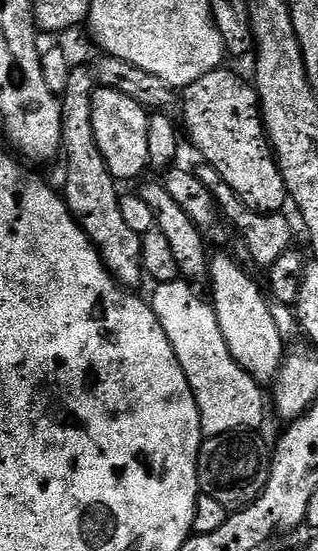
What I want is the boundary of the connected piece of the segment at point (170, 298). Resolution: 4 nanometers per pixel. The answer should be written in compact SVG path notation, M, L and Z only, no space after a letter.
M181 279L157 286L153 290L152 308L160 327L164 327L164 335L168 335L168 343L172 343L180 367L184 367L200 411L202 432L206 437L215 437L237 429L257 430L266 413L262 402L263 386L232 359L213 304L194 289L197 288L191 282Z

